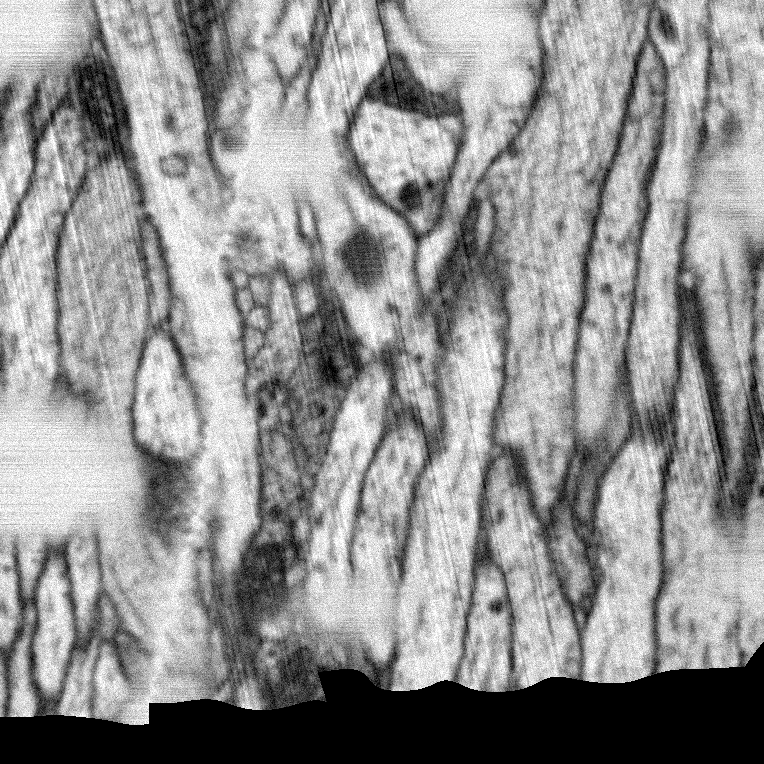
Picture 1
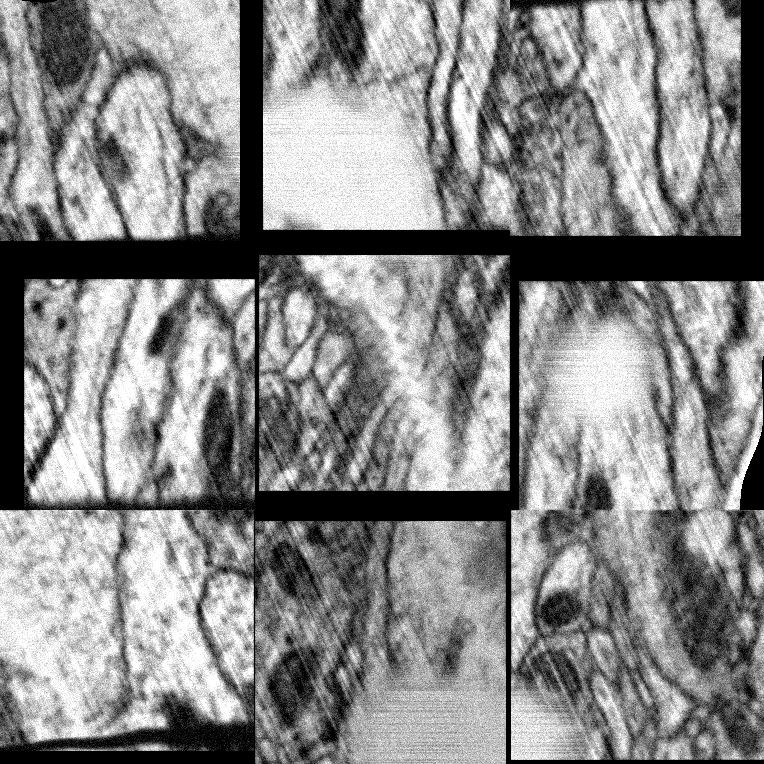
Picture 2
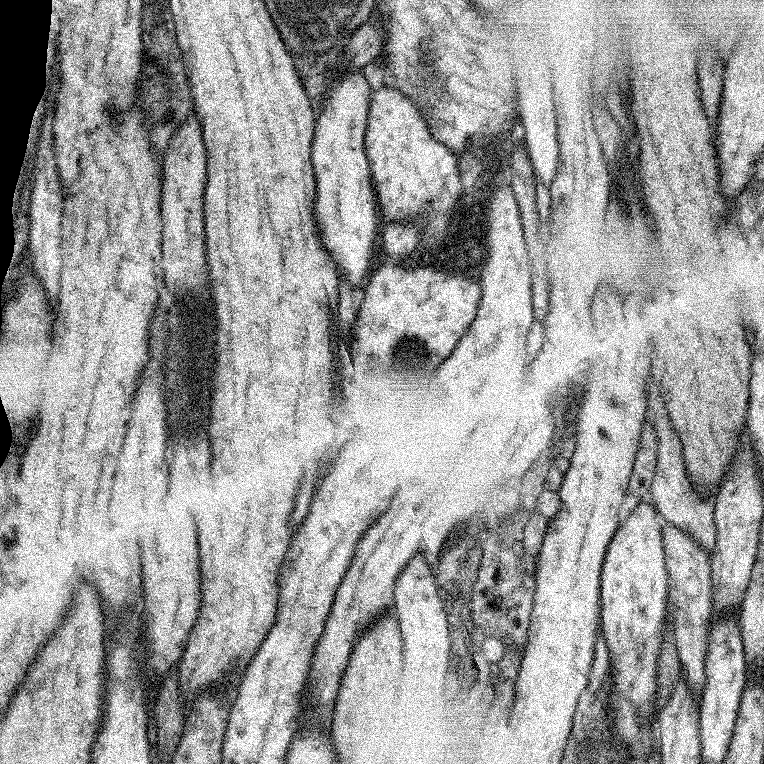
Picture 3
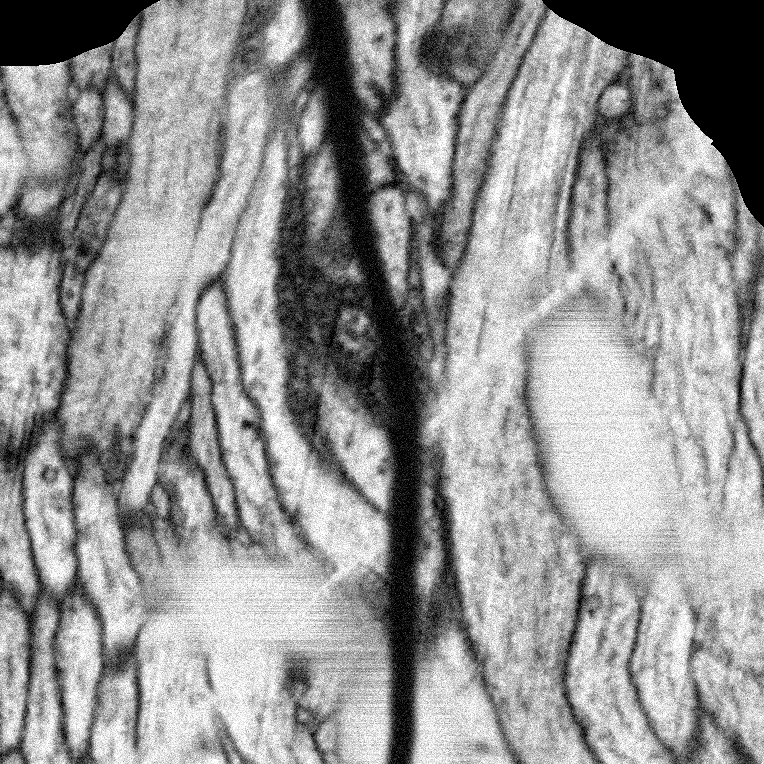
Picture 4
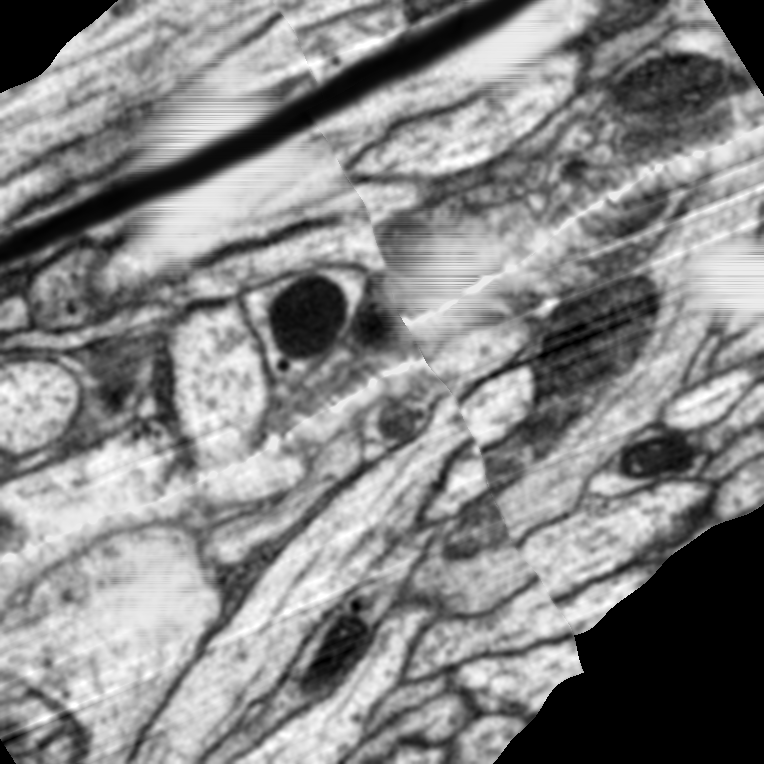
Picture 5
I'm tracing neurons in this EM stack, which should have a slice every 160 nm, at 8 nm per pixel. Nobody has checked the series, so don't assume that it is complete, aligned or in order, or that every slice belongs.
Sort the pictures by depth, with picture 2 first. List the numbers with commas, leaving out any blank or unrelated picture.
2, 5, 1, 3, 4

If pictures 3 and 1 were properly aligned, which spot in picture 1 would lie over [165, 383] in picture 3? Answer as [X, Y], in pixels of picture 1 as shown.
[639, 295]

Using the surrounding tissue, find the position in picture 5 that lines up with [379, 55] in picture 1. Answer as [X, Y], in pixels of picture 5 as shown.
[142, 430]

